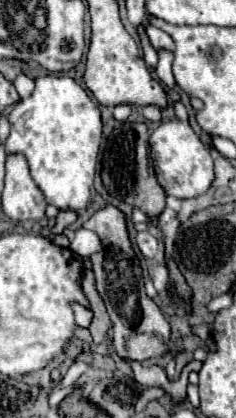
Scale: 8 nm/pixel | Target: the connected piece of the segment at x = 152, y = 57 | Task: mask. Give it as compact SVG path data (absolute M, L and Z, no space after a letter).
M138 26L138 32L140 32L140 38L142 38L142 50L144 50L144 62L146 62L146 68L152 72L156 68L156 62L158 62L158 54L156 50L150 46L146 34L144 34L144 26Z

